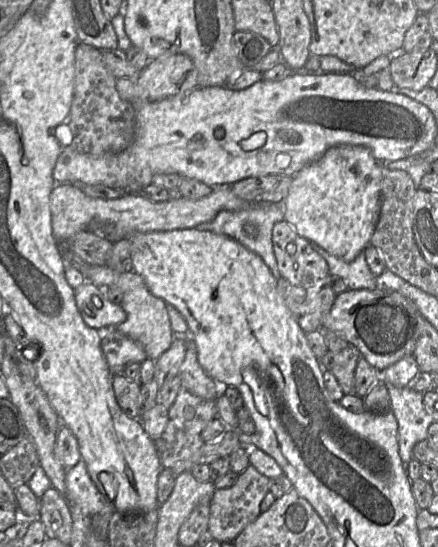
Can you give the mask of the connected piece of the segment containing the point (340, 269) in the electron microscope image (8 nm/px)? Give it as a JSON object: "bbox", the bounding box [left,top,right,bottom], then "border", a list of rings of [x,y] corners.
{"bbox":[311,243,377,290],"border":[[[311,243],[311,245],[326,260],[330,274],[342,278],[348,289],[375,290],[377,288],[376,276],[373,275],[366,262],[364,251],[353,261],[346,262],[329,254],[315,243]]]}

